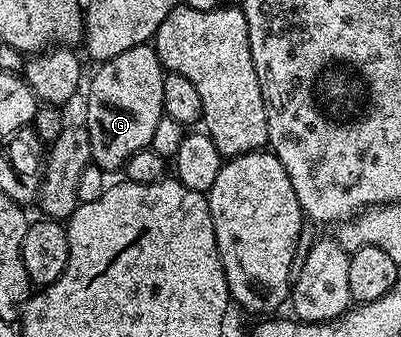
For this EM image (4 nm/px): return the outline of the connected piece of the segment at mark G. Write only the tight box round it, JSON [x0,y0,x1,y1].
[84,44,166,172]

